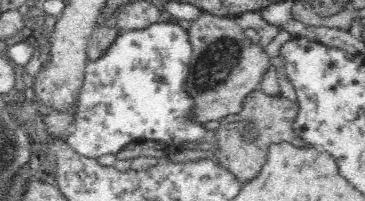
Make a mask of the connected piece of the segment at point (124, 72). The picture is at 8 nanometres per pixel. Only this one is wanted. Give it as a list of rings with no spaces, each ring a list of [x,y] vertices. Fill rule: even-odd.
[[[175,20],[161,23],[156,21],[145,28],[119,32],[114,43],[104,51],[104,55],[86,62],[75,119],[67,135],[70,146],[86,157],[98,159],[106,154],[116,154],[132,141],[148,140],[170,144],[172,139],[180,139],[180,144],[194,145],[215,141],[214,131],[208,131],[204,122],[196,120],[197,117],[192,114],[196,109],[196,100],[186,90],[192,46],[188,32]]]

